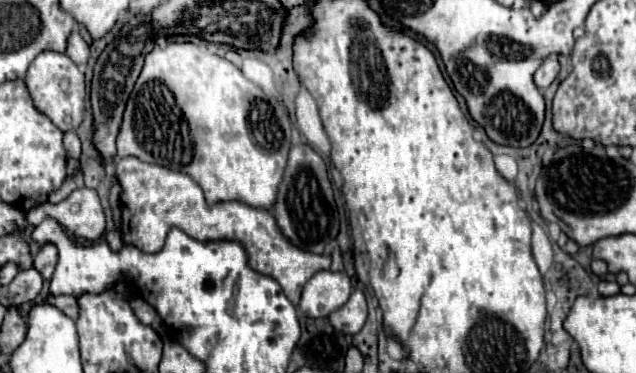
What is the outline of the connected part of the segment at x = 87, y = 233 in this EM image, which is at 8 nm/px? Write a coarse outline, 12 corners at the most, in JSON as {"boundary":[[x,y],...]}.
{"boundary":[[74,189],[58,205],[26,213],[32,225],[56,219],[70,235],[100,239],[106,229],[100,197]]}

